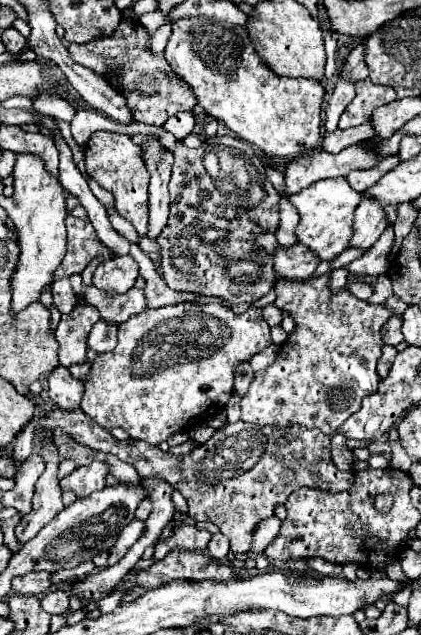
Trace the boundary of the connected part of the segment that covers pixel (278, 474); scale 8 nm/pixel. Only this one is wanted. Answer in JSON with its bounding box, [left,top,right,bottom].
[43,410,355,554]

